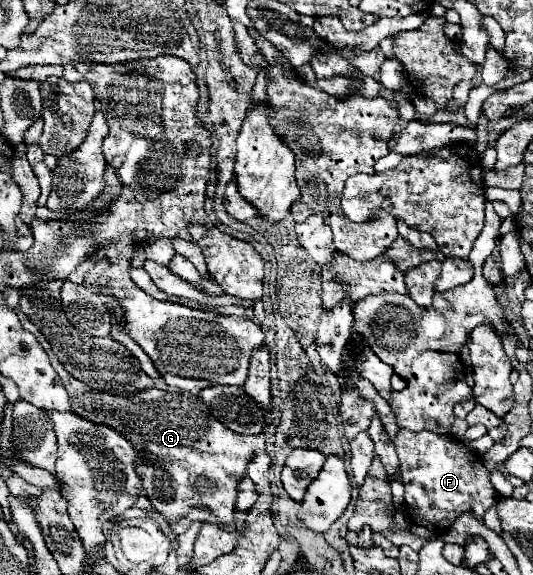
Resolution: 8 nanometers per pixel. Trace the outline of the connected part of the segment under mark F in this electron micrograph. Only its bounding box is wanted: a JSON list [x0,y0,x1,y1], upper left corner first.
[395,429,499,531]

